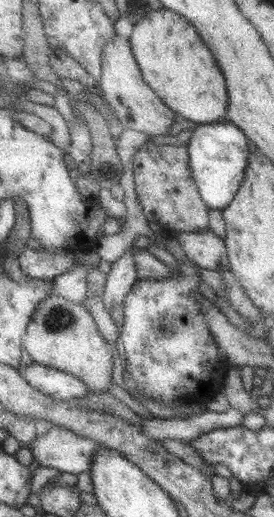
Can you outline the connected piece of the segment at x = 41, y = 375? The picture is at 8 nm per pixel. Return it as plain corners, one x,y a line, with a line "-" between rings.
38,363
20,365
17,370
30,387
57,400
73,400
91,392
88,385
73,375

